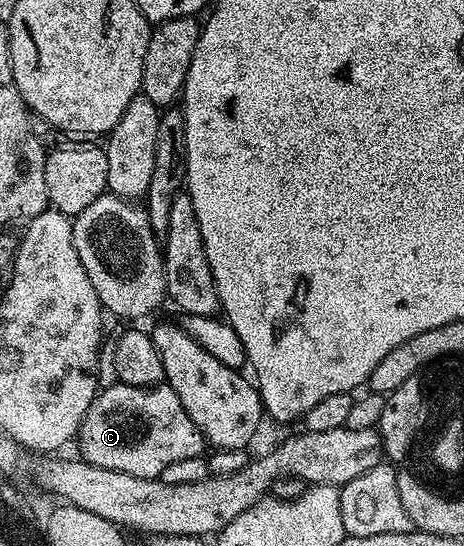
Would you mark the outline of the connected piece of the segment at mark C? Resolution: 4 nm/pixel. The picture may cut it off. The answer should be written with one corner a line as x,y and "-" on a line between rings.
121,382
96,394
79,426
78,443
78,454
88,463
146,479
160,478
173,461
200,457
209,447
201,429
197,429
189,413
185,413
181,397
177,397
171,387
134,387

